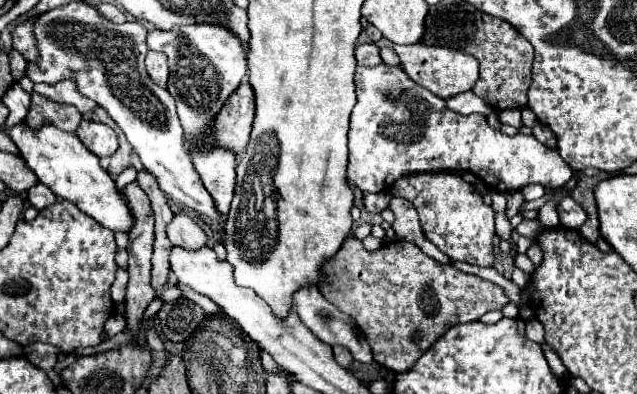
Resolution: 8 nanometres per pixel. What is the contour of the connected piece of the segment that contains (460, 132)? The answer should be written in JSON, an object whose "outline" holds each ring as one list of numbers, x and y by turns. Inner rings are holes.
{"outline":[[380,63,376,67,356,67,356,105,350,117,350,159,348,159,348,183,356,185,364,193,378,193,392,187,392,183,406,173,426,173,426,171,458,171,466,169,480,177,490,189,510,191,520,189,530,183,550,185,560,188,570,181,573,170,562,161,556,149,548,149,532,135,504,135,494,131,482,115,458,115,450,111,444,99,432,95,432,91,416,85,400,65,390,67]]}

